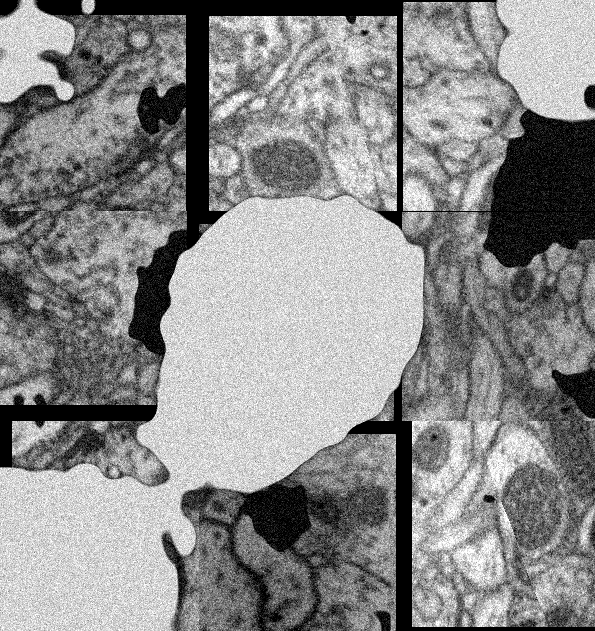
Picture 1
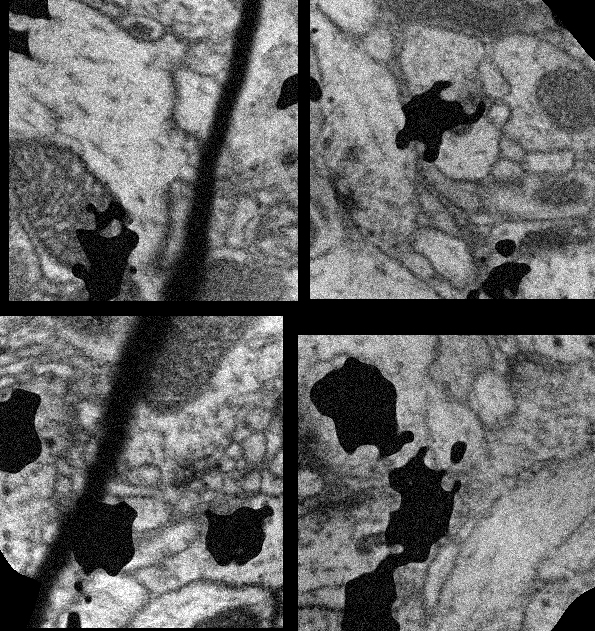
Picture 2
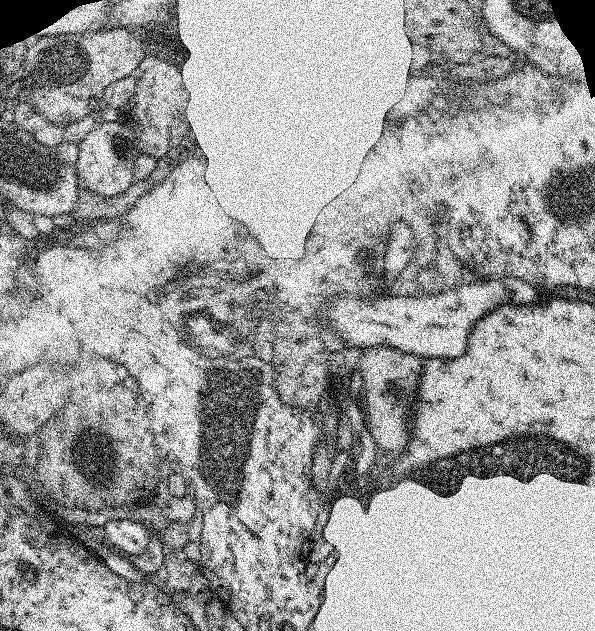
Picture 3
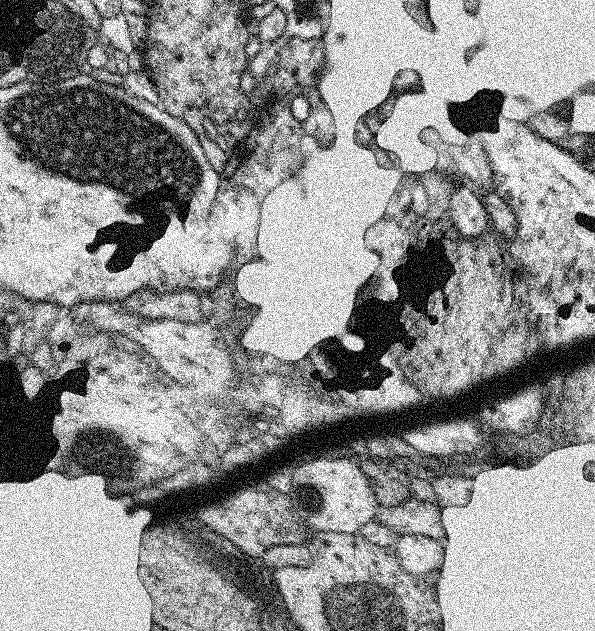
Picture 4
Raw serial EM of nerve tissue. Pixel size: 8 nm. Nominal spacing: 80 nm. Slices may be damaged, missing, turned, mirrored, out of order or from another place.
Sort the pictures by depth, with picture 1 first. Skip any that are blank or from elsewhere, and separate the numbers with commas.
1, 3, 2, 4

